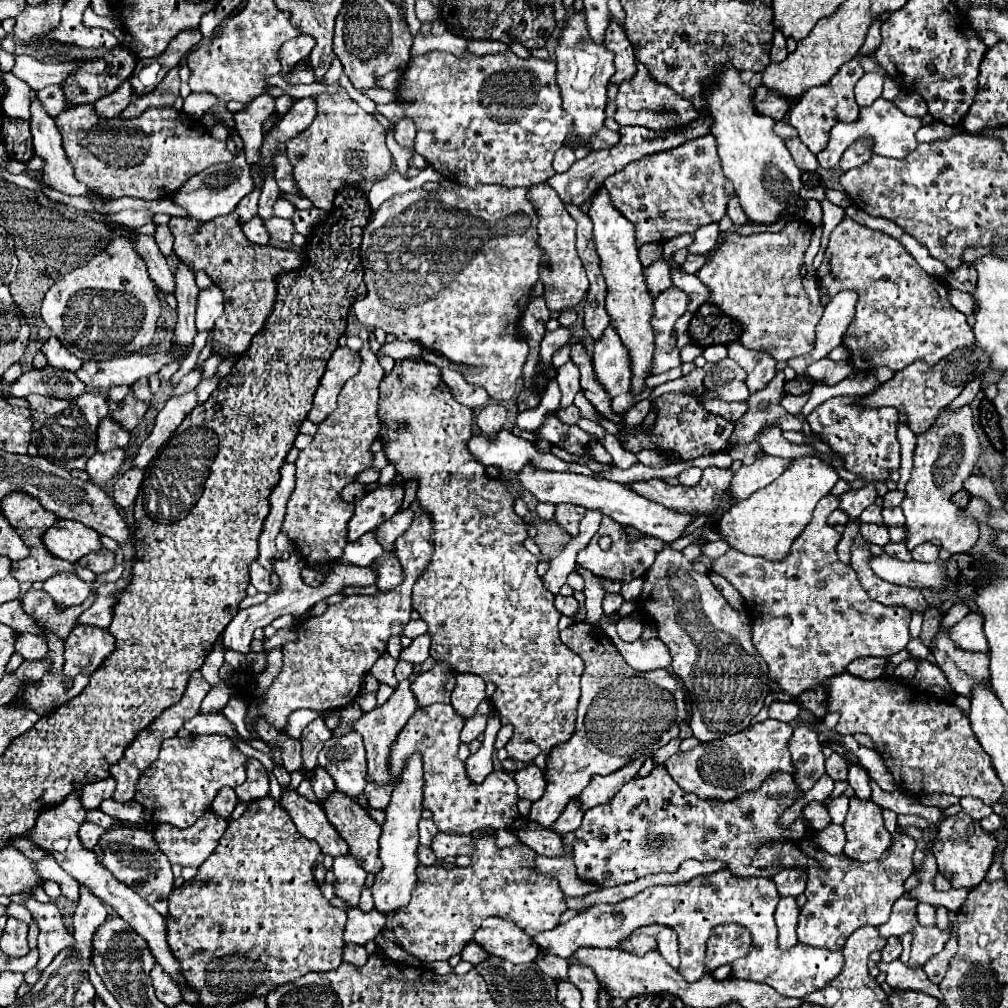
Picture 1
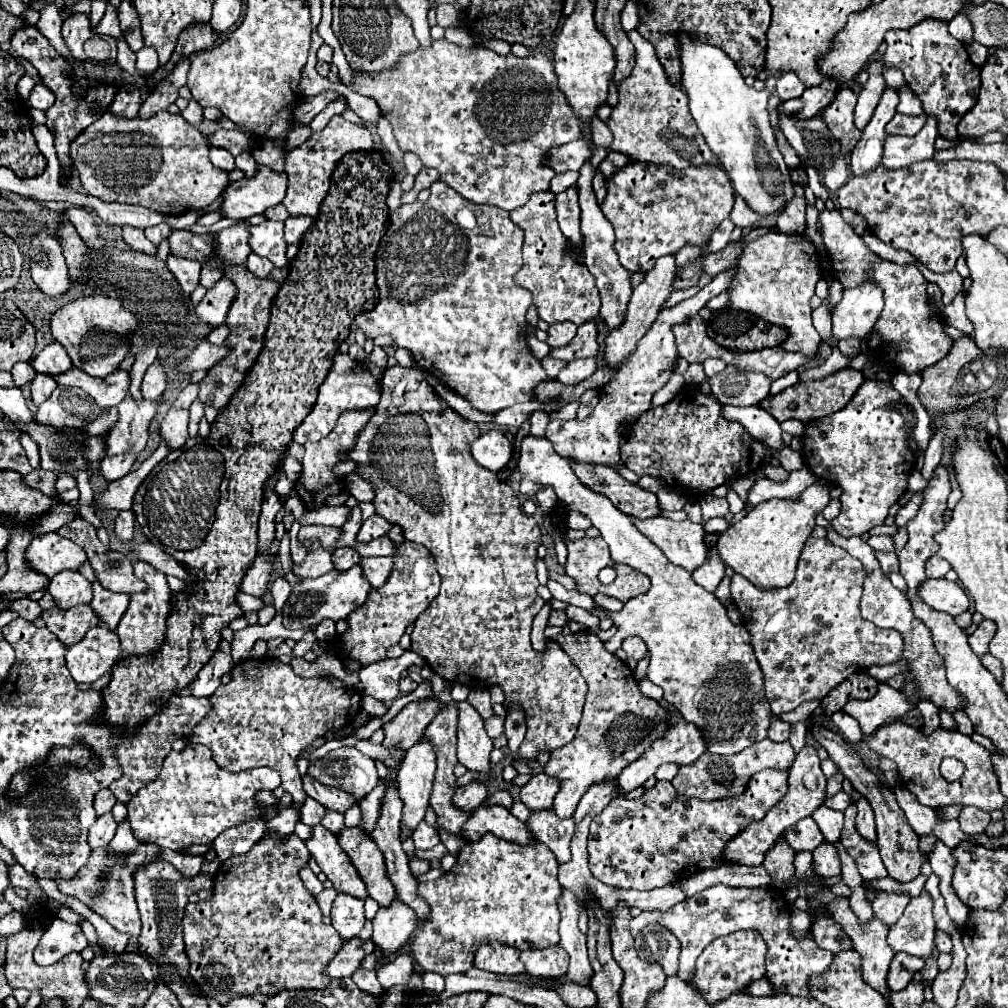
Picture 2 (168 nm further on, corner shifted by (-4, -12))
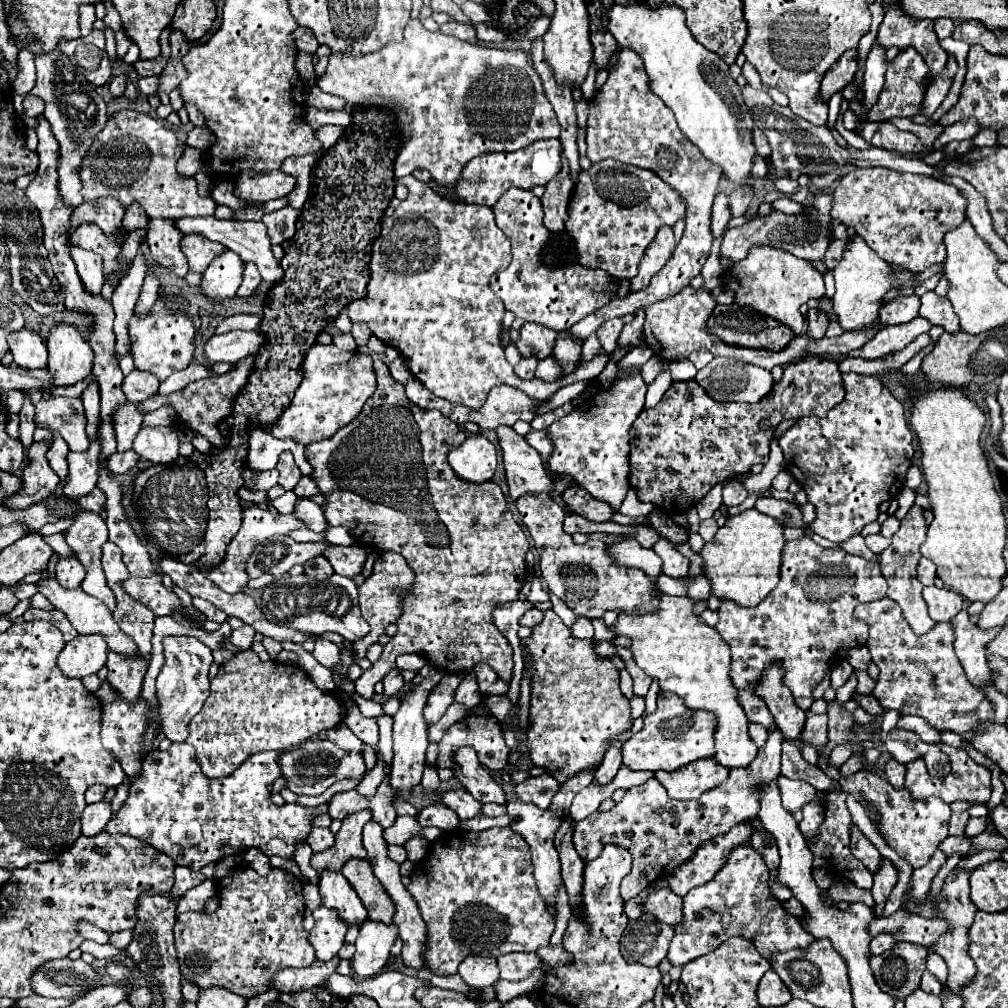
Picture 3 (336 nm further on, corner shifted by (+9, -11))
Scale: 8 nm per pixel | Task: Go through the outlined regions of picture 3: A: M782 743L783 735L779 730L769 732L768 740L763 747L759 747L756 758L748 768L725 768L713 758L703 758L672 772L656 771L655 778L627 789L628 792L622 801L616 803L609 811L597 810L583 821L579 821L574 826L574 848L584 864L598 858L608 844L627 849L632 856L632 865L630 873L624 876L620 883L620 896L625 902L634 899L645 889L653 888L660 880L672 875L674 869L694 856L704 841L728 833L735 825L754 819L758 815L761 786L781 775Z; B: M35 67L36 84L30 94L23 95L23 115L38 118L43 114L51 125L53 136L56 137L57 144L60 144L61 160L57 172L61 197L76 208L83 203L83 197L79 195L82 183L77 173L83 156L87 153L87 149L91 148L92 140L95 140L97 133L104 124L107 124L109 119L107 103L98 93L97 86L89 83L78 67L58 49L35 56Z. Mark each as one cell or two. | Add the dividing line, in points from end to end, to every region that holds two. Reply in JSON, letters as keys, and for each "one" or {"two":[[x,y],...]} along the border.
{"A":{"two":[[730,768],[727,777],[719,785],[695,799],[671,798],[655,777]]},"B":{"two":[[30,94],[37,95],[43,101],[43,113]]}}

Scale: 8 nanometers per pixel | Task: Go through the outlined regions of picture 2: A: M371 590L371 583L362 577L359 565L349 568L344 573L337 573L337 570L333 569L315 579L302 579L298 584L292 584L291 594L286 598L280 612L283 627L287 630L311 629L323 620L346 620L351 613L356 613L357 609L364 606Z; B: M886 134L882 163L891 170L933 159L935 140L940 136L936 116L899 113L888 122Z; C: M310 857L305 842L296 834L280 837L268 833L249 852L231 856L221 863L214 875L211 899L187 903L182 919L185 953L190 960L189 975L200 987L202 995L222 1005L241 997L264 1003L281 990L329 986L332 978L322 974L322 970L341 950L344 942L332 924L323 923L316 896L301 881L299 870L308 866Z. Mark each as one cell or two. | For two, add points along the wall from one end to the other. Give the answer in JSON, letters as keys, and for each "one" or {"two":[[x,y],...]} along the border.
{"A":"one","B":{"two":[[926,115],[925,123],[914,136],[888,135]]},"C":"one"}

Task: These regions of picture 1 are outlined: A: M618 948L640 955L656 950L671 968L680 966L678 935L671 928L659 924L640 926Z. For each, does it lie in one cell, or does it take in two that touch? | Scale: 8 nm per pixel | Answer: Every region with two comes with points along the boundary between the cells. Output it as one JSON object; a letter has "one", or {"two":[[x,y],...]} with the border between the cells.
{"A":{"two":[[633,934],[650,936],[655,942],[656,949]]}}

